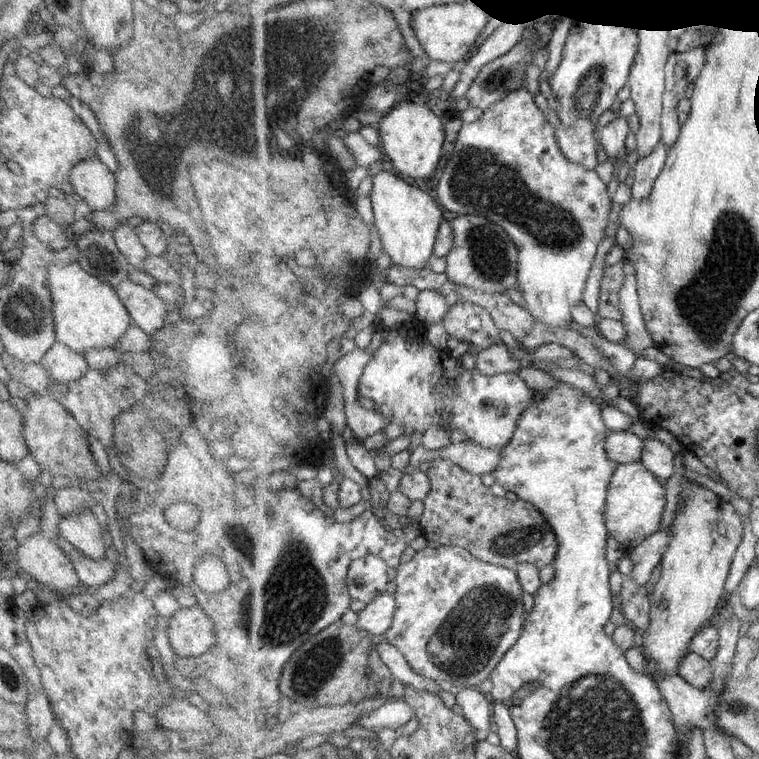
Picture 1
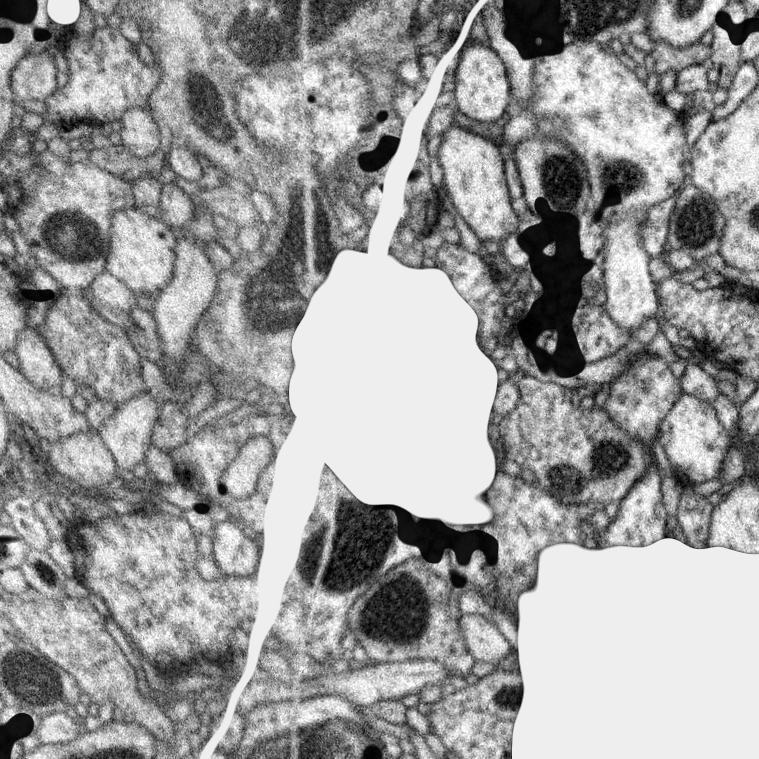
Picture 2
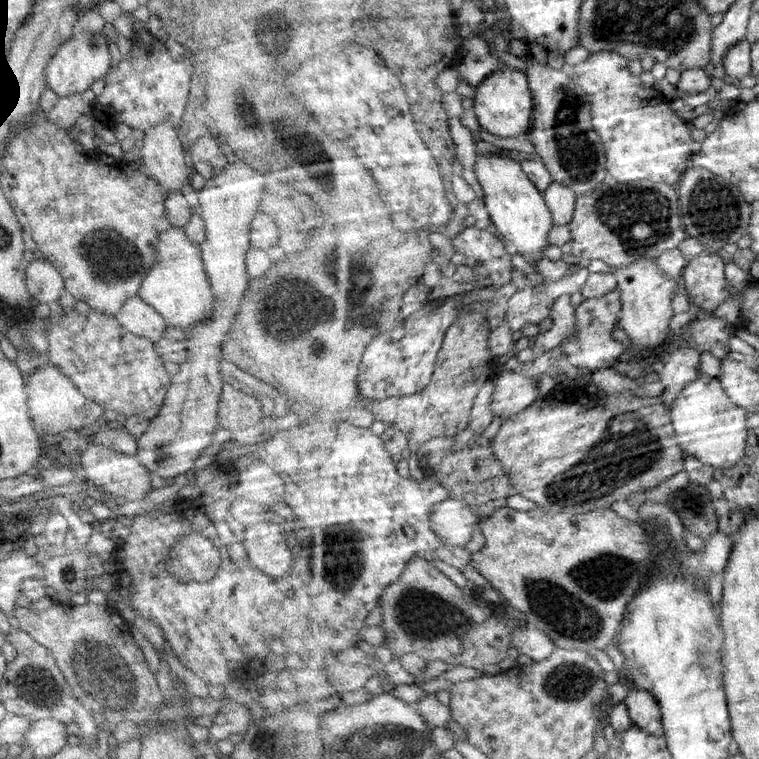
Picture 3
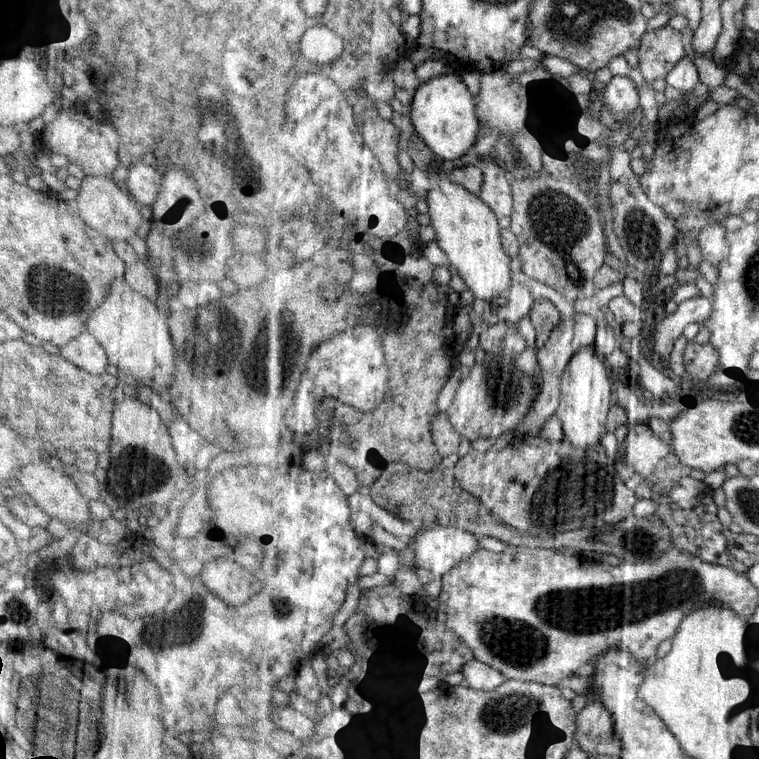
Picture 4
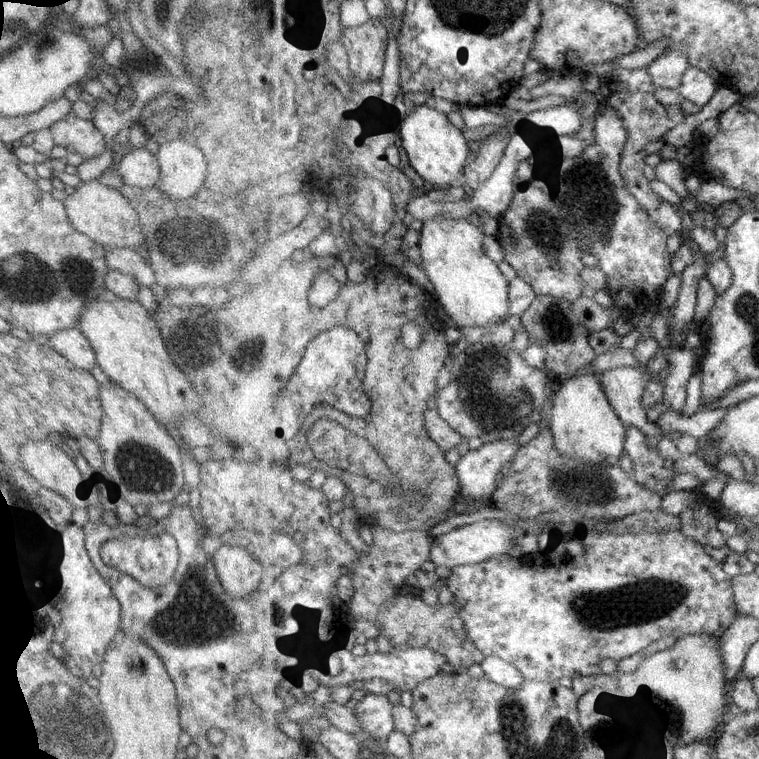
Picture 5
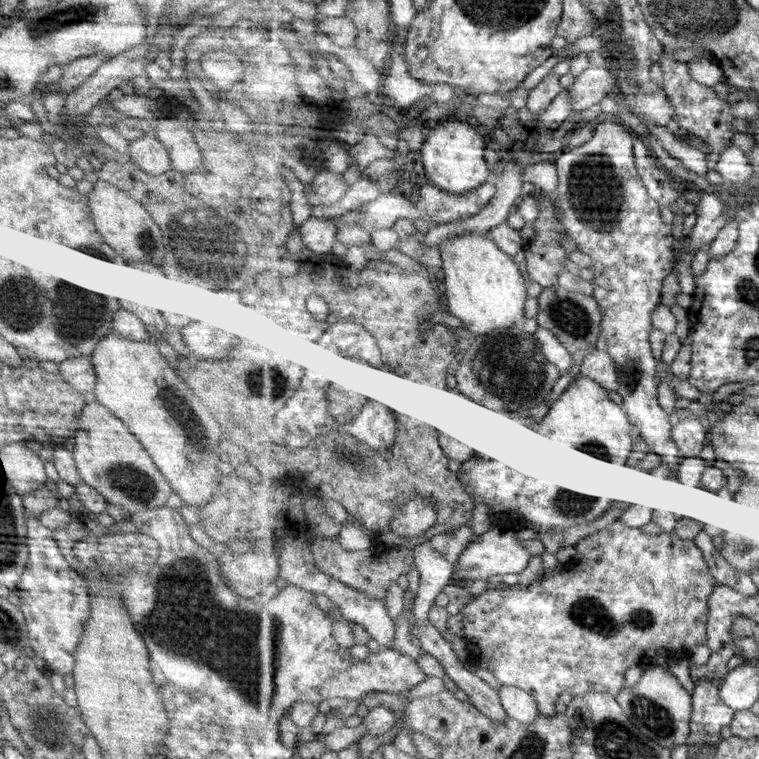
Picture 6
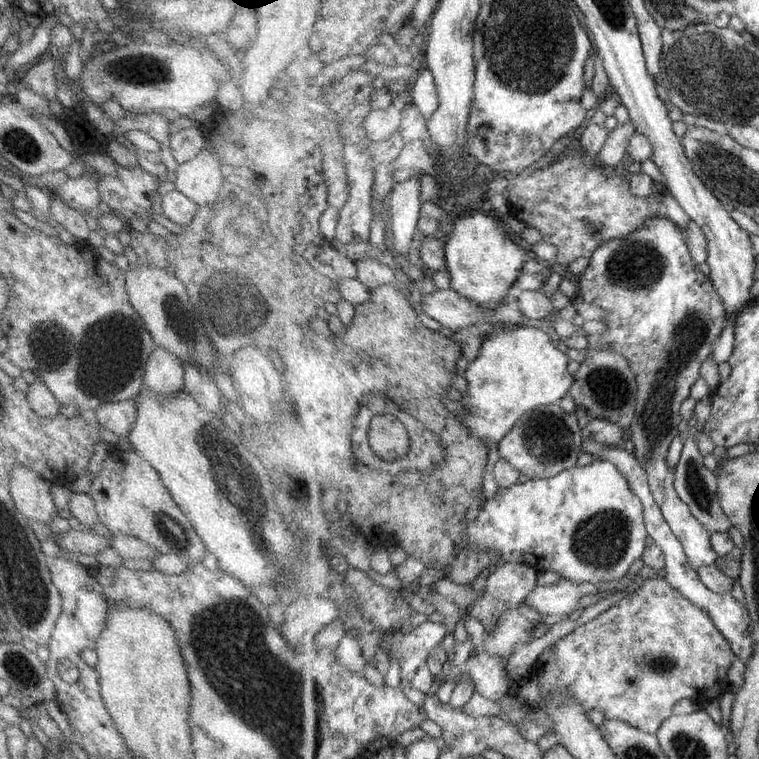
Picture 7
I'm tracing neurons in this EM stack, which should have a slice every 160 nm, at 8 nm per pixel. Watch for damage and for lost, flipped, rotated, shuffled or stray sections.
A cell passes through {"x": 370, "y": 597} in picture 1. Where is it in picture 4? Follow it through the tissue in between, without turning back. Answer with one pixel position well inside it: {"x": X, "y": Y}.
{"x": 437, "y": 550}

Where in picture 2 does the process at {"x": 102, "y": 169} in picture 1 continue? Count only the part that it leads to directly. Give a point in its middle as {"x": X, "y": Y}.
{"x": 139, "y": 135}

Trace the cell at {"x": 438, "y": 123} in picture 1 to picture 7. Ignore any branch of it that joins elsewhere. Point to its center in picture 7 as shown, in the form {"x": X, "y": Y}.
{"x": 482, "y": 258}

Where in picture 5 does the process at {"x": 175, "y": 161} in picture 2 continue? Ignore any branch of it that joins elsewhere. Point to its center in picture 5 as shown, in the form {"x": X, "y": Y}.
{"x": 135, "y": 166}

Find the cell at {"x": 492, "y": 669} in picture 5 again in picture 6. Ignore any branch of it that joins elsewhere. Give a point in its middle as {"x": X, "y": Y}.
{"x": 520, "y": 706}

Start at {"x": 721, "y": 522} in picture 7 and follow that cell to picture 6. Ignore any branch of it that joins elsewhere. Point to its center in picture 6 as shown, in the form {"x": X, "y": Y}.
{"x": 690, "y": 435}

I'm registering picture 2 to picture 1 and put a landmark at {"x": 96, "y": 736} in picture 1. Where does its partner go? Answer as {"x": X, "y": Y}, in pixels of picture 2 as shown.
{"x": 152, "y": 653}

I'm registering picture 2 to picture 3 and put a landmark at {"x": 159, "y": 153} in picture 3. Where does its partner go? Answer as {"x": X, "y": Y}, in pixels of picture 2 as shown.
{"x": 131, "y": 150}

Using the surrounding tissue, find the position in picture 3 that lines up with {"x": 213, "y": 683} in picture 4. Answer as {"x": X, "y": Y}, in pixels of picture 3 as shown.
{"x": 260, "y": 657}

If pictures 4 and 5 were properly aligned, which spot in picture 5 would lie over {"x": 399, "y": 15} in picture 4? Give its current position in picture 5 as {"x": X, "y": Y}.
{"x": 385, "y": 28}

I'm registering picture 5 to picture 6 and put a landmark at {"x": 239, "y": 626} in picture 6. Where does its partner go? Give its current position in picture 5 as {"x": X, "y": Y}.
{"x": 244, "y": 610}

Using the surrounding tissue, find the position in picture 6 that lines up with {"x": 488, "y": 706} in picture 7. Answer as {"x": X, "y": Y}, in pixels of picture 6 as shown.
{"x": 468, "y": 663}

